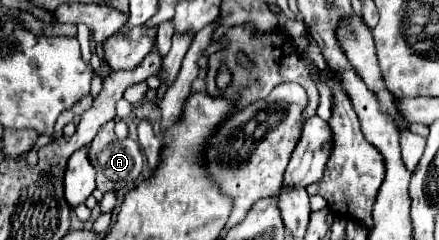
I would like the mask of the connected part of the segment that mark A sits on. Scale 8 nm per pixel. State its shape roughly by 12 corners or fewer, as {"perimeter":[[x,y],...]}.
{"perimeter":[[105,123],[91,141],[101,193],[129,187],[143,167],[137,141]]}

